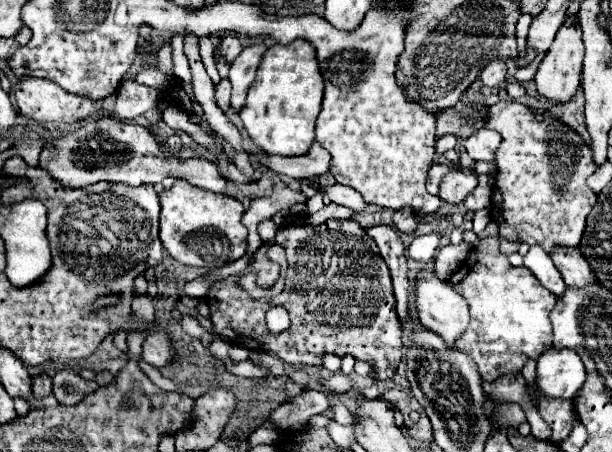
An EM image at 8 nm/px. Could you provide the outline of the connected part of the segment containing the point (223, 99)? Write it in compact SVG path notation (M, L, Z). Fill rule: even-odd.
M222 80L218 86L216 86L216 100L218 100L218 106L226 112L230 108L230 82L228 80Z

